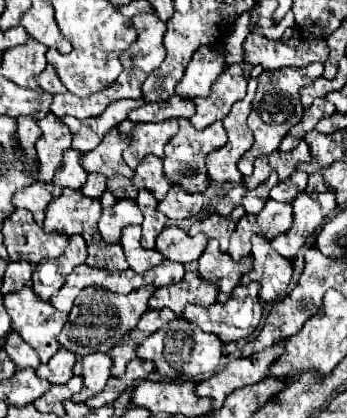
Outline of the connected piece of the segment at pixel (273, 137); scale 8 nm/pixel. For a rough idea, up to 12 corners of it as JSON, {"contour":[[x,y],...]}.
{"contour":[[324,66],[260,74],[248,116],[254,144],[240,158],[252,176],[258,156],[278,150],[302,118],[298,90]]}

